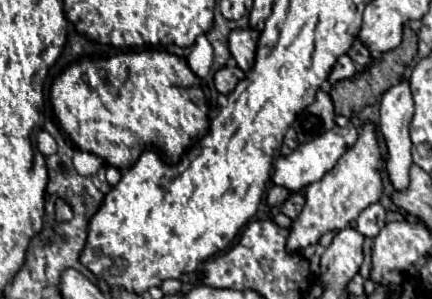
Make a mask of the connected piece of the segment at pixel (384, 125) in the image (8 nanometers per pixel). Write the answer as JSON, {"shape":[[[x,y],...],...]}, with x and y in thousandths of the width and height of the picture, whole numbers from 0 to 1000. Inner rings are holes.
{"shape":[[[928,261],[924,281],[905,288],[882,328],[882,441],[887,441],[887,462],[896,475],[896,515],[900,515],[896,575],[900,575],[905,615],[919,642],[933,642],[949,609],[947,569],[956,542],[947,411],[956,395],[956,368],[961,368],[961,341],[956,341],[956,321],[951,321],[951,301],[947,301],[947,274]]]}

